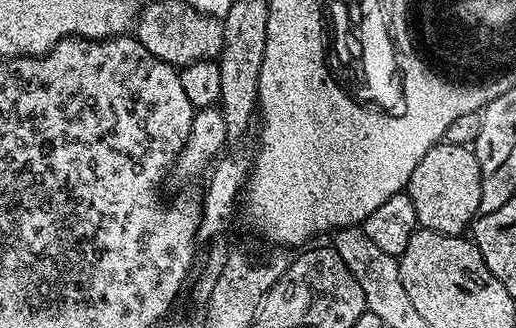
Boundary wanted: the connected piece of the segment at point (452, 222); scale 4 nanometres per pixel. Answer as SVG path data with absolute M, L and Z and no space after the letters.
M444 140L438 142L429 149L427 156L423 156L423 160L419 160L419 164L415 164L407 193L411 204L415 204L418 227L444 234L464 235L477 214L481 195L481 169L476 153L467 146Z

